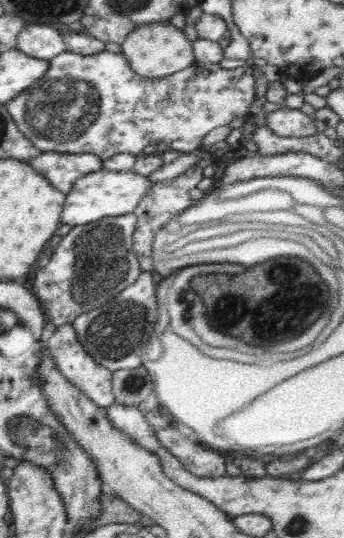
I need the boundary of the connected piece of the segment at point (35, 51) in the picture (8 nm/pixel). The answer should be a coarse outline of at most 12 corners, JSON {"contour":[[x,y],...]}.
{"contour":[[28,24],[16,49],[51,60],[67,52],[52,26]]}

